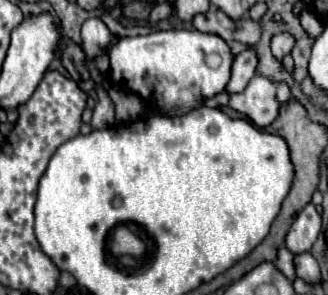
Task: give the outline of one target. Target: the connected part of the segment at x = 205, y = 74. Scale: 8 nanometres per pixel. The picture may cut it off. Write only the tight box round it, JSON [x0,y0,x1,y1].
[110,30,234,116]

